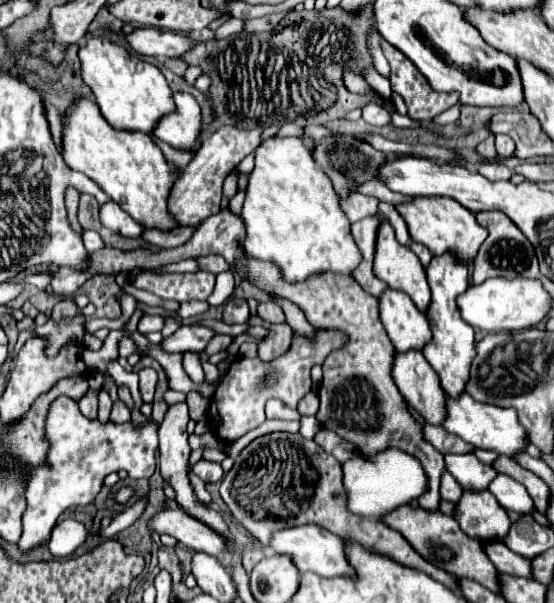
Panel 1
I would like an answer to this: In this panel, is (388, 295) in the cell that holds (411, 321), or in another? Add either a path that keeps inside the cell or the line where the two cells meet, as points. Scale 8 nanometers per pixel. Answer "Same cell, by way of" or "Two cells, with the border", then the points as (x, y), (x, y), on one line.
Same cell, by way of (408, 323), (397, 299)

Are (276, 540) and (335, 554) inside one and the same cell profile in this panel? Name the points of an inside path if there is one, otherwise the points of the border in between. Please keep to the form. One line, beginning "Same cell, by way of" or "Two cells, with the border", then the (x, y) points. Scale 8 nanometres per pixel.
Same cell, by way of (306, 547)

